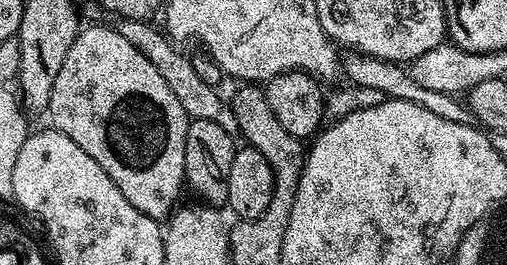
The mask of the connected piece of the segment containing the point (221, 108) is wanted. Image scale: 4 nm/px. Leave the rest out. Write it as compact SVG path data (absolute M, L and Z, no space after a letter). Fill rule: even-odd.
M121 16L114 20L113 26L117 33L122 34L131 45L134 45L135 49L138 49L139 53L143 53L151 61L151 65L154 65L155 69L162 74L163 81L170 86L171 93L178 98L179 105L183 106L190 120L213 121L228 135L235 137L240 134L232 106L226 100L224 102L221 99L219 95L221 93L216 88L206 85L200 80L199 73L195 71L192 60L187 55L185 57L179 51L181 49L177 48L162 30L158 28L156 30L146 20L123 18Z

